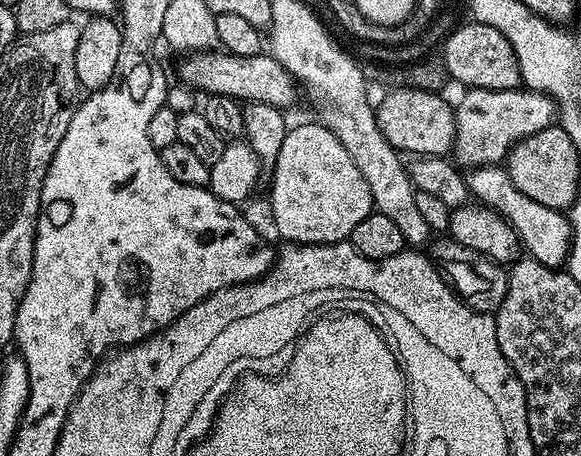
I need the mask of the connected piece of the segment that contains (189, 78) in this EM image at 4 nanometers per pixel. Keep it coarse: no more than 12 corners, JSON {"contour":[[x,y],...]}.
{"contour":[[195,51],[179,77],[204,94],[286,110],[296,82],[275,57]]}

